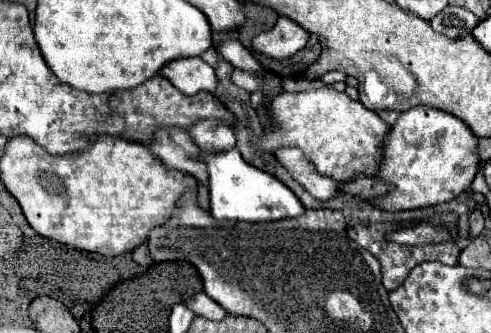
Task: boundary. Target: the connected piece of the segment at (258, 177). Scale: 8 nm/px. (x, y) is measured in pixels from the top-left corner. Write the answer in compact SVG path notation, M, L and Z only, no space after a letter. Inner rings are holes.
M238 148L210 152L200 150L198 160L208 168L208 192L210 192L210 214L216 220L242 220L242 222L272 222L282 218L300 216L304 206L294 192L284 186L278 178L246 164Z

